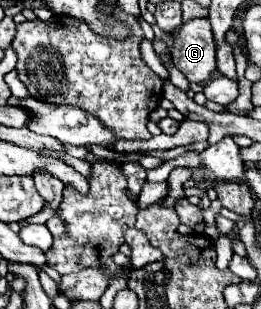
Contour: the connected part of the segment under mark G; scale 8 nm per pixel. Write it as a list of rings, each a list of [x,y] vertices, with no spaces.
[[[190,19],[174,35],[172,61],[190,83],[206,83],[216,73],[216,43],[208,19]]]

